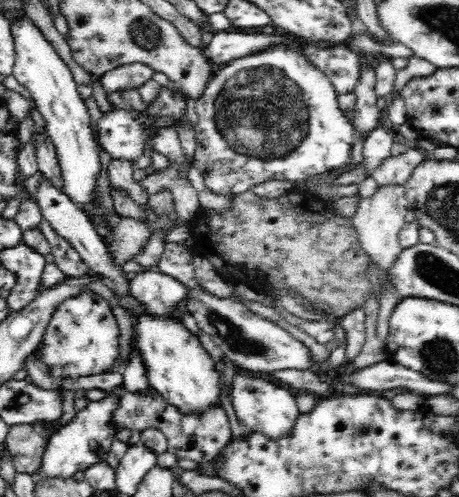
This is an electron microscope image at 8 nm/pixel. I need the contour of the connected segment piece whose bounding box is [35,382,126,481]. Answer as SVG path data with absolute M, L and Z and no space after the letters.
M114 386L108 397L103 400L90 401L72 420L63 425L50 437L44 452L44 464L35 475L35 481L46 477L72 477L79 471L86 471L90 466L107 461L110 447L117 439L113 414L119 408L122 395L126 392L125 386Z

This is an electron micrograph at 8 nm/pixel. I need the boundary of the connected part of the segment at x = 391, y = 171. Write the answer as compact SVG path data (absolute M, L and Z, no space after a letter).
M410 149L400 156L391 156L373 172L379 187L404 186L413 170L424 160L418 149Z

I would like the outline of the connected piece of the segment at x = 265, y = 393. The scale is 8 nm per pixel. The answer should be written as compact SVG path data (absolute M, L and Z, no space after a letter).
M236 372L232 378L231 404L241 424L270 438L282 438L284 434L288 434L299 414L295 396L288 389L264 379L250 377L246 375L246 372L243 375Z

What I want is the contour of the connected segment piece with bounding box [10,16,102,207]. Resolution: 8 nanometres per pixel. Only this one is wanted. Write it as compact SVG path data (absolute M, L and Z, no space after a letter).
M12 16L11 34L14 37L15 46L15 63L12 68L12 75L18 80L21 86L25 86L31 93L31 99L36 103L38 112L45 121L45 132L49 136L51 143L54 145L63 178L63 192L72 199L80 207L84 206L84 202L90 202L94 198L94 186L96 186L96 178L98 172L102 168L100 162L99 147L95 140L95 135L90 128L91 120L88 108L84 103L84 99L78 93L77 83L70 68L64 64L64 60L58 56L58 52L54 50L54 46L44 38L42 30L34 25L34 22L28 22L30 18L27 16Z

